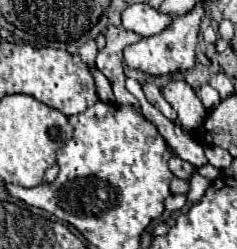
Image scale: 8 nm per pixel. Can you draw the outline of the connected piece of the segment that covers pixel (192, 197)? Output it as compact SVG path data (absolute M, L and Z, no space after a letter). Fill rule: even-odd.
M192 174L192 178L190 178L190 190L186 194L188 204L198 204L198 200L202 200L202 196L204 196L204 192L206 192L208 186L210 186L210 182L204 176Z

